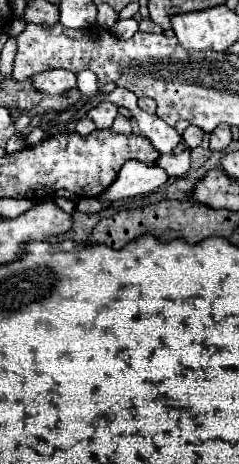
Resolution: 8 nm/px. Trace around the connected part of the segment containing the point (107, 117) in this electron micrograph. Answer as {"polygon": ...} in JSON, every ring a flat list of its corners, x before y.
{"polygon":[[102,102,102,104,98,104,96,108,92,108,92,110,88,112,88,116,96,122,98,128,110,128,112,122,114,122,114,118,116,118,116,114,118,114,116,110,118,110,118,108,116,108,114,104]]}

